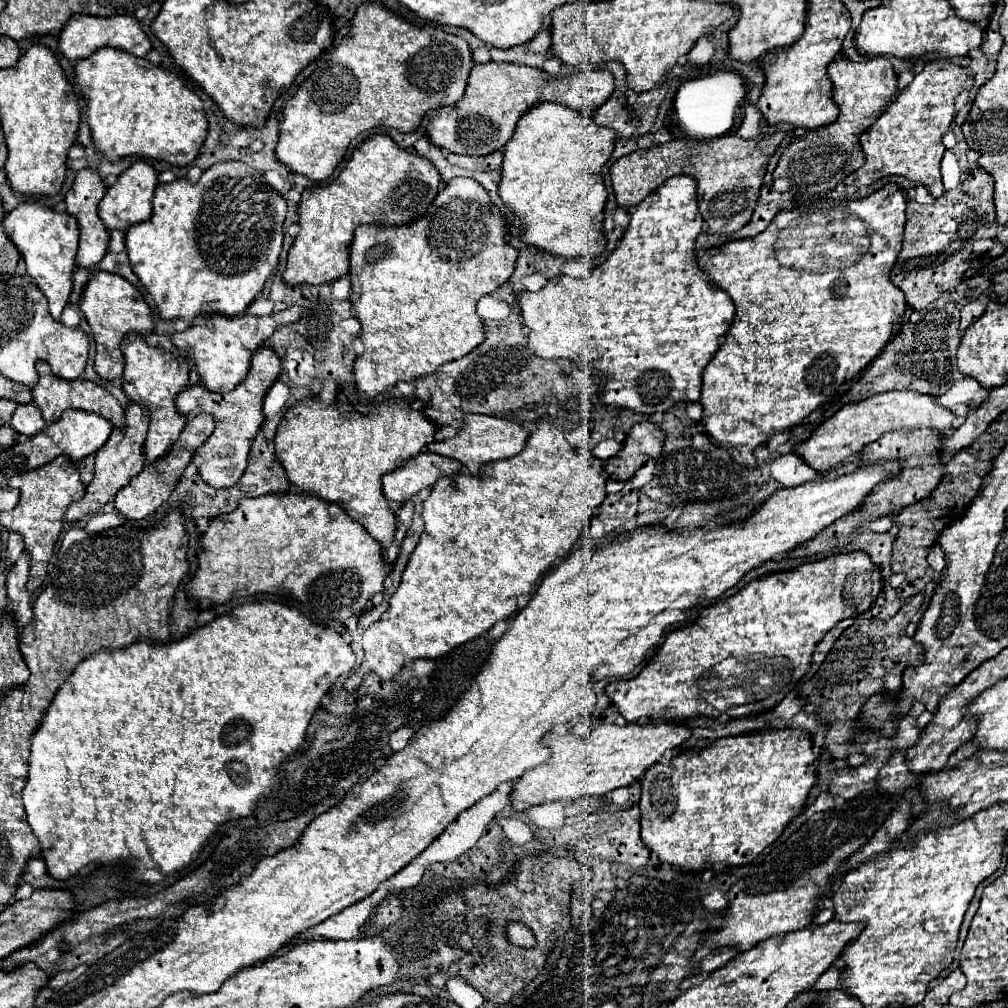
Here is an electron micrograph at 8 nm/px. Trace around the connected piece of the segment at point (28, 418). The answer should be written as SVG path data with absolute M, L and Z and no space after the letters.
M34 402L18 406L16 412L14 412L14 416L12 416L12 420L10 420L10 424L22 436L34 436L34 434L38 434L46 426L46 422L42 424L42 412L40 412L40 408L36 408Z

